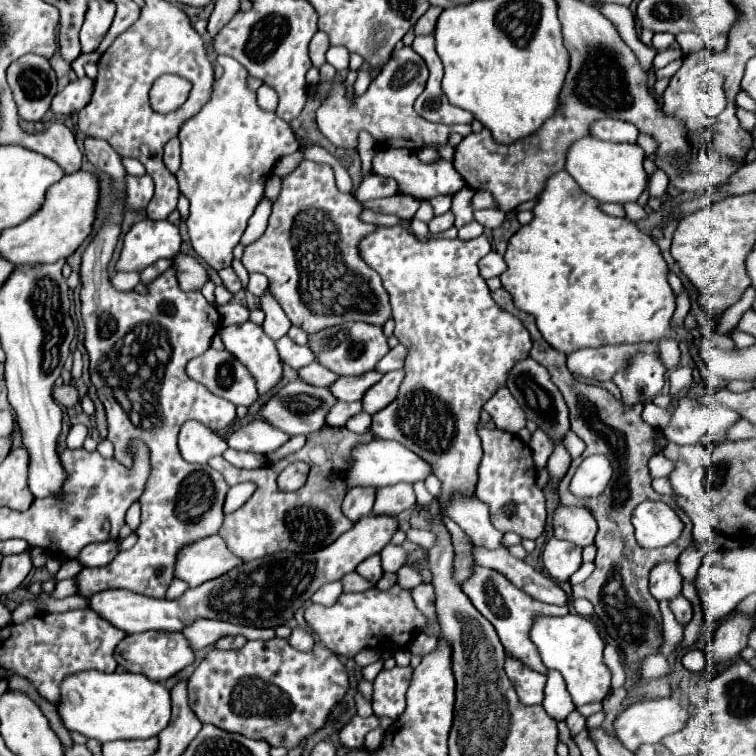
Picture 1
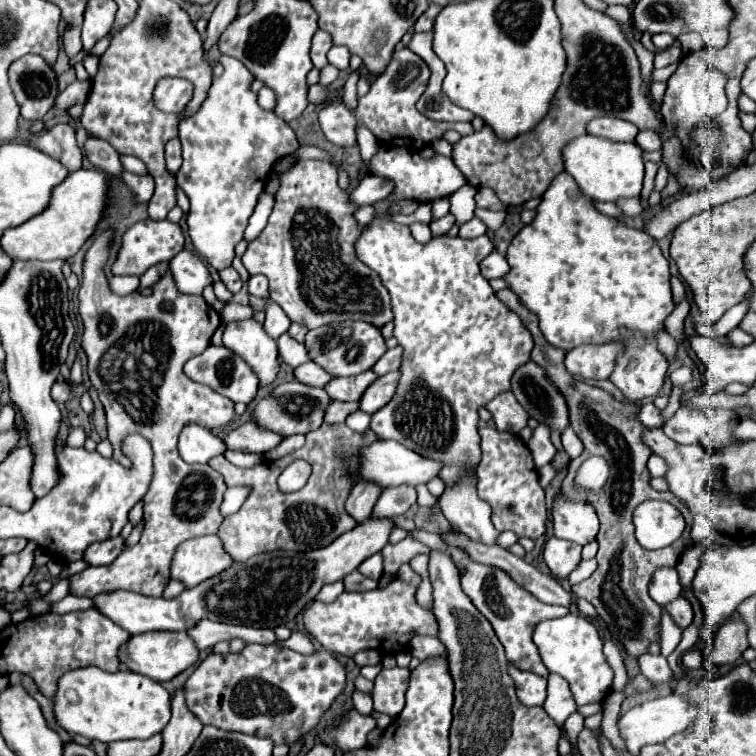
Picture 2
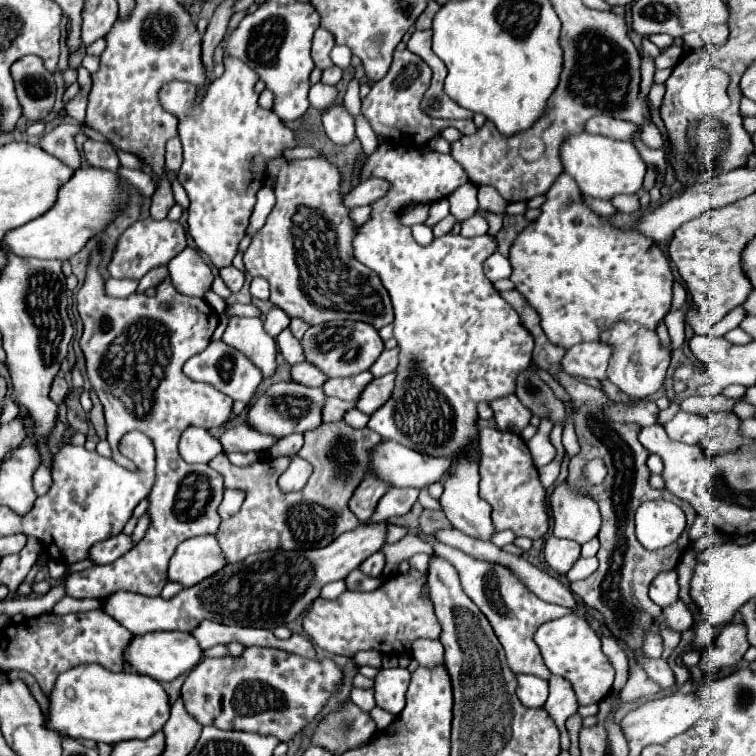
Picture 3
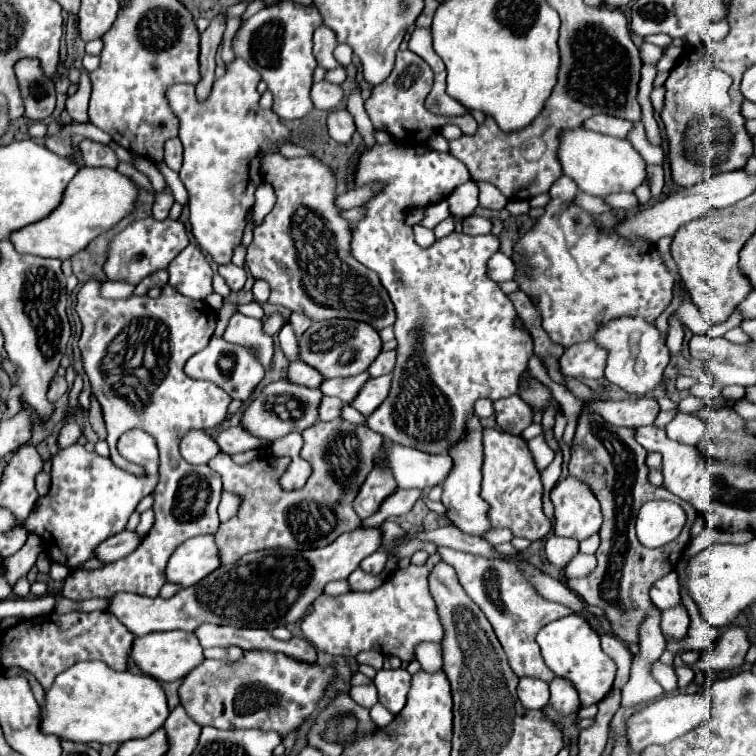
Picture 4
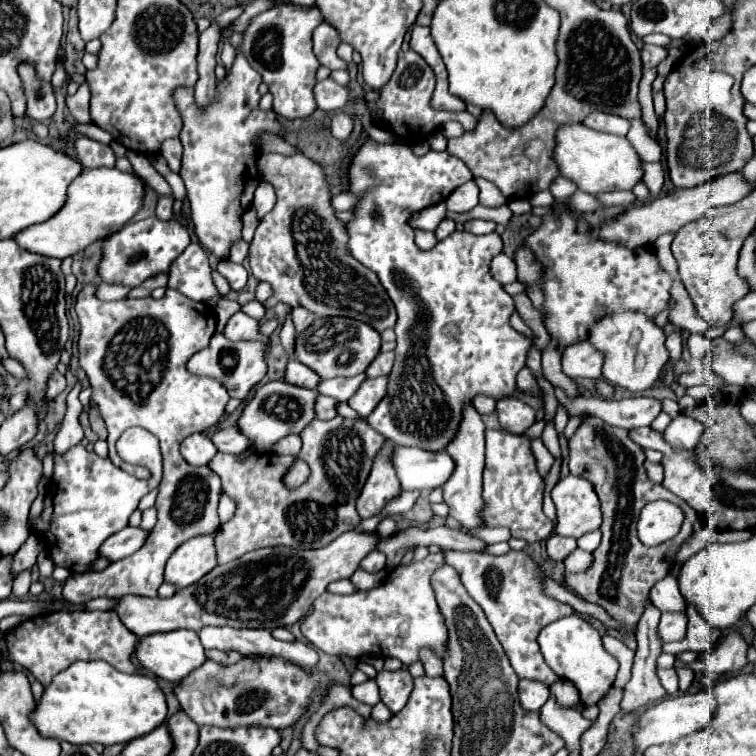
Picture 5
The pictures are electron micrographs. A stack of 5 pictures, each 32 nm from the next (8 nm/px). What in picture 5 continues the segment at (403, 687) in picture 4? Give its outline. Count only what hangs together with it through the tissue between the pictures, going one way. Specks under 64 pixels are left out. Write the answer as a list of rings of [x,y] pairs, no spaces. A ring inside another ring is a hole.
[[[382,670],[378,672],[376,676],[376,682],[380,686],[380,696],[382,696],[382,702],[396,714],[400,712],[406,702],[408,702],[408,696],[414,688],[414,680],[410,676],[408,670],[398,670],[398,672],[388,672],[388,670]]]

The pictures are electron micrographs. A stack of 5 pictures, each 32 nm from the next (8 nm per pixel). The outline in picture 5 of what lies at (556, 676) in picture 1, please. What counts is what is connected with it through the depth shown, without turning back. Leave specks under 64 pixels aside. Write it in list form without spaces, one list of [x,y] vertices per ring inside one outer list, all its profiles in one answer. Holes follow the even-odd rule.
[[[560,678],[558,684],[554,684],[554,686],[550,686],[550,688],[552,688],[552,692],[556,694],[558,704],[564,706],[564,708],[580,702],[579,692],[570,680],[562,680],[562,678]]]

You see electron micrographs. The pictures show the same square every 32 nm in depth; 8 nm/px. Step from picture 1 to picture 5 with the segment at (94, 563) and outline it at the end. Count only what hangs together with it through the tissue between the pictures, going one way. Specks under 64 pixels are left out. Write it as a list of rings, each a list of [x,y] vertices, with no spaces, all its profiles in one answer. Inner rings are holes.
[[[126,526],[124,530],[116,532],[102,544],[100,556],[106,556],[112,562],[122,560],[122,558],[134,554],[136,550],[140,550],[144,546],[146,538],[148,538],[148,530],[142,530],[140,526],[136,526],[136,528]]]

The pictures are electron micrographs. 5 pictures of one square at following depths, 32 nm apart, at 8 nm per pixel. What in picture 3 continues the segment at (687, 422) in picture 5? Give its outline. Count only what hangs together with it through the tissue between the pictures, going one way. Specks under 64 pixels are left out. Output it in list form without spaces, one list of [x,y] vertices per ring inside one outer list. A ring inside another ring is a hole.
[[[678,410],[678,414],[664,426],[664,430],[672,440],[684,444],[698,444],[700,436],[708,432],[708,420],[704,420],[704,416],[700,414],[688,414]]]

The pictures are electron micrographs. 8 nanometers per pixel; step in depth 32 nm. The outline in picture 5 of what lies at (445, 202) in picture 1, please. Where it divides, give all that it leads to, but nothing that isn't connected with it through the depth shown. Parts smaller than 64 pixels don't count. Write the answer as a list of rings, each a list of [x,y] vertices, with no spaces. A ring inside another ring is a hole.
[[[436,204],[436,206],[432,206],[432,208],[426,208],[424,212],[420,212],[420,214],[412,220],[412,228],[414,228],[414,230],[434,232],[436,226],[444,220],[444,214],[446,214],[444,204]]]

